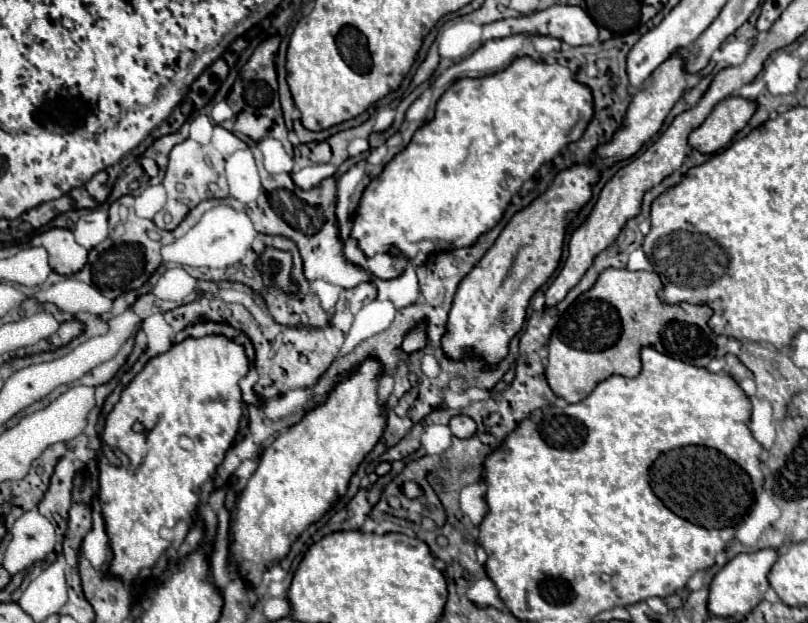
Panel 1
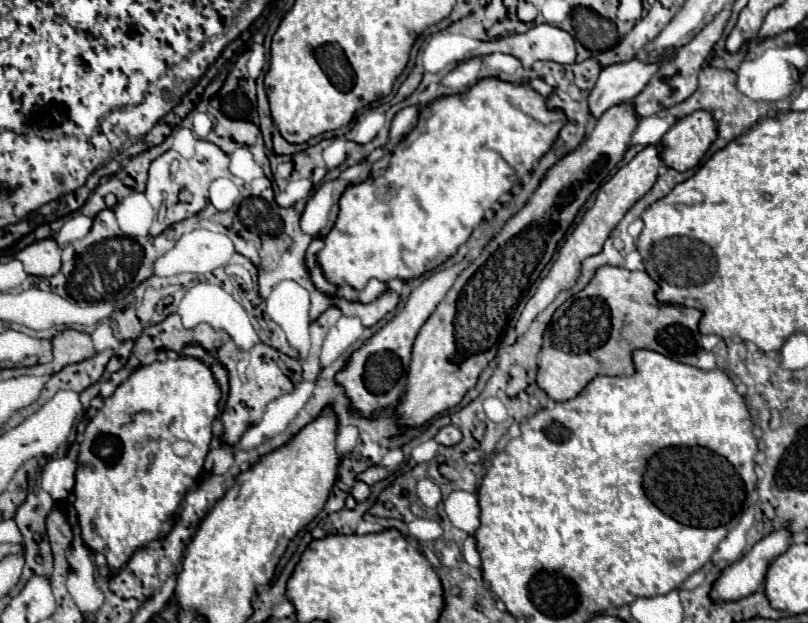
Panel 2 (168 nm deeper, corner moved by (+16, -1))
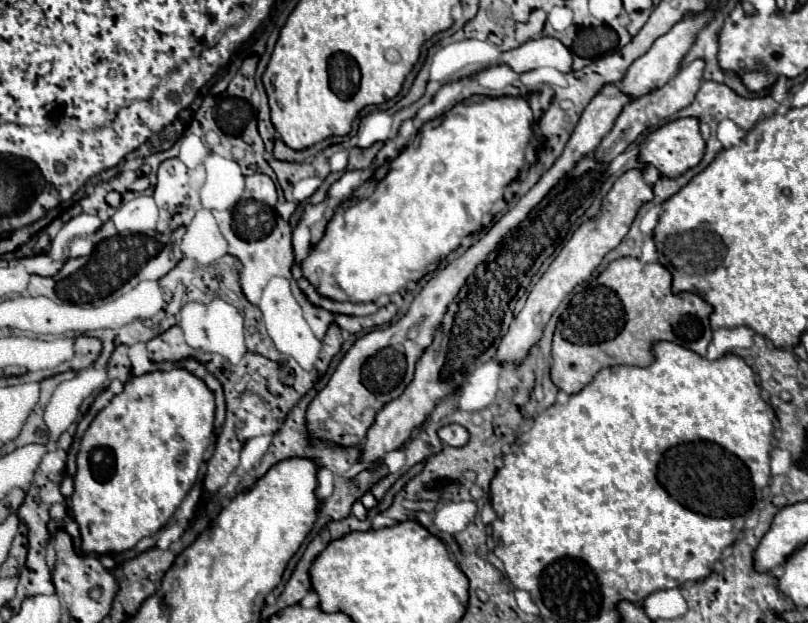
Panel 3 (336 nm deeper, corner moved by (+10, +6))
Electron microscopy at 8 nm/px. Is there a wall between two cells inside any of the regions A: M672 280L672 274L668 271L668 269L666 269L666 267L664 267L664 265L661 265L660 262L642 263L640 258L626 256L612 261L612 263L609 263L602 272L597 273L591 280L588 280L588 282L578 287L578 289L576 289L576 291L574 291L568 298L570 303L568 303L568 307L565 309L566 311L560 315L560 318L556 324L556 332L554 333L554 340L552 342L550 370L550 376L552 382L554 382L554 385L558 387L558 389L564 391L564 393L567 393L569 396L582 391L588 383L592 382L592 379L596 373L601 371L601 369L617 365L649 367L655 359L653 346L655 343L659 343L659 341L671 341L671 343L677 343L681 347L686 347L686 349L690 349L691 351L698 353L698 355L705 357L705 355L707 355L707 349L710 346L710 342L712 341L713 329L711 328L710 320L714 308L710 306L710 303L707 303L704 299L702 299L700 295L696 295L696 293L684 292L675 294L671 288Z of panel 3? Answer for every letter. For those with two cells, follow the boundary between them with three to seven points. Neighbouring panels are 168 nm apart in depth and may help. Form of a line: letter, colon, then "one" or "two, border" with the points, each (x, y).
A: one

